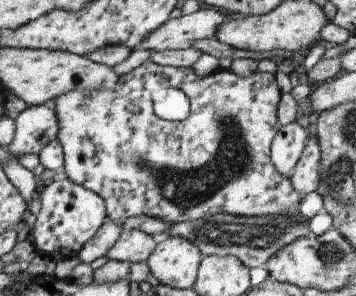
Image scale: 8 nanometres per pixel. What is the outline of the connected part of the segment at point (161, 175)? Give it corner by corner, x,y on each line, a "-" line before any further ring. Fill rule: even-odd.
148,60
142,66
132,70
129,74
120,76
116,88
113,90
72,90
66,95
54,100
54,111
58,118
57,142
62,146
64,154
64,168
68,179
75,184
98,194
106,204
107,216
113,222
122,221
134,216
148,216
158,218
164,222
180,223
190,220
200,220
217,214
230,214
236,217
260,217
260,216
286,216
294,218
296,222
304,222
304,217
300,213
300,196
294,192
289,178
278,174
274,170
274,164
270,160
271,144
282,124
277,116
277,109
281,100
281,93
274,74
255,71
250,76
236,76
230,69
218,68
208,76
200,78
192,67
172,67
161,66
-
150,88
176,88
182,90
184,94
190,96
190,110
187,118
182,121
168,121
160,119
154,113

